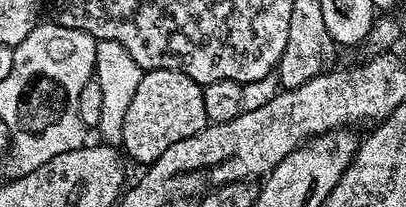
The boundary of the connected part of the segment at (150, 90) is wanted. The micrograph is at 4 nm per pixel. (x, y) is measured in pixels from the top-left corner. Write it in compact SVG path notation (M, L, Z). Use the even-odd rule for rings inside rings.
M168 68L147 70L144 71L141 82L133 94L133 102L129 102L121 148L140 166L146 166L161 158L161 154L165 154L165 150L169 150L173 142L181 142L181 138L189 138L197 134L207 127L208 123L202 84L193 82L193 78L177 70Z

